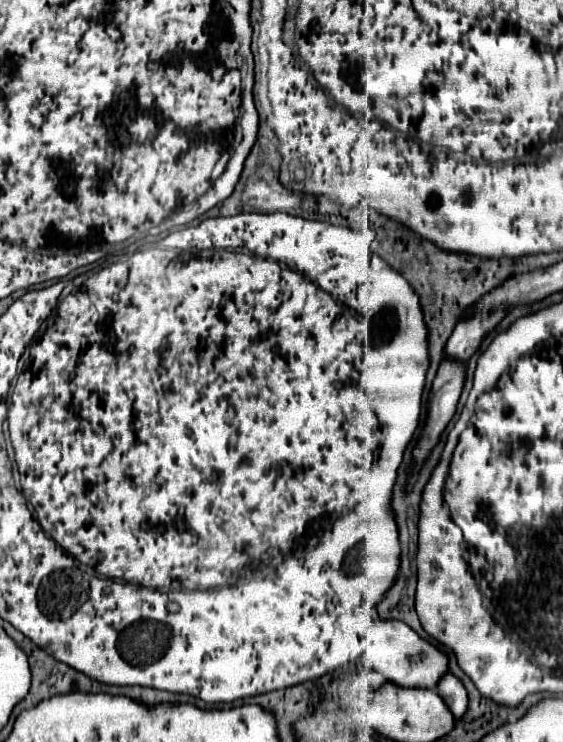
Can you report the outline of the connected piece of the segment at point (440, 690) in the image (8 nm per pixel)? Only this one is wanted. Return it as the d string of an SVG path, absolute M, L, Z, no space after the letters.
M451 672L445 674L437 686L437 694L443 698L455 718L463 718L463 712L467 712L467 690L459 678L455 678Z

